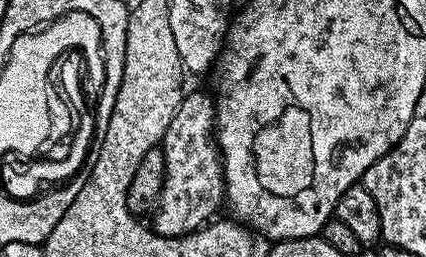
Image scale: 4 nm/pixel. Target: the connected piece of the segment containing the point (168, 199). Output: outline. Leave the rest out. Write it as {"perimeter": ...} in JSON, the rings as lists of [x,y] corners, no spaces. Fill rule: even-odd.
{"perimeter":[[[191,91],[182,94],[179,109],[175,109],[171,125],[167,125],[163,140],[165,180],[157,198],[157,205],[151,212],[151,230],[167,239],[179,239],[182,235],[193,235],[200,231],[212,220],[209,218],[223,207],[225,199],[225,173],[221,165],[221,153],[215,142],[215,99],[212,94],[204,95],[201,91]]]}

